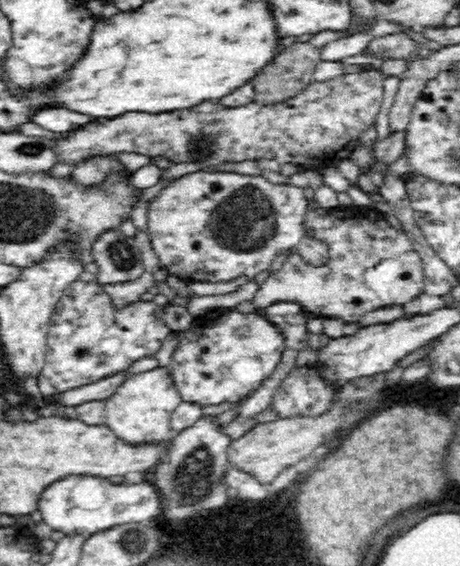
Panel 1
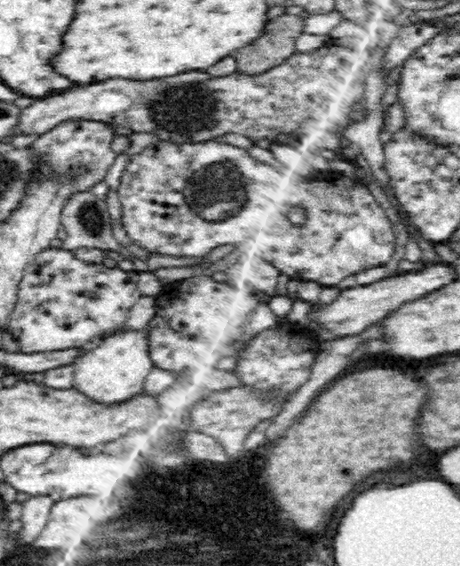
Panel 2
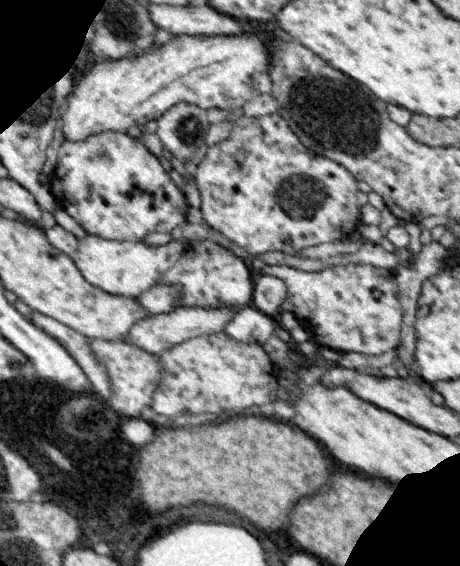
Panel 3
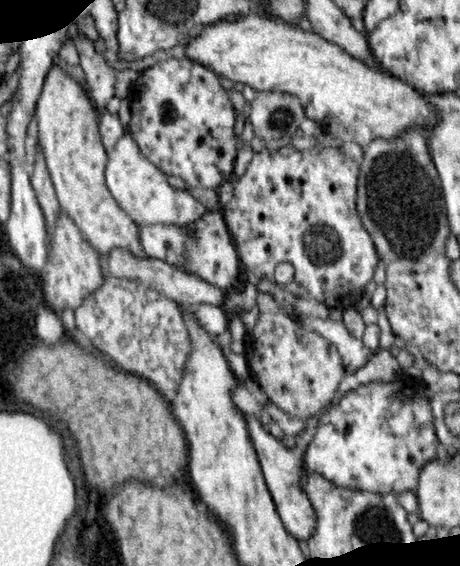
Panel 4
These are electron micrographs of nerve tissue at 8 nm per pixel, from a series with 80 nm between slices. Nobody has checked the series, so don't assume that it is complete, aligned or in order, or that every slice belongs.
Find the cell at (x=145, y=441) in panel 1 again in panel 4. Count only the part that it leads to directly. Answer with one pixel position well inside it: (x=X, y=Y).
(x=139, y=189)

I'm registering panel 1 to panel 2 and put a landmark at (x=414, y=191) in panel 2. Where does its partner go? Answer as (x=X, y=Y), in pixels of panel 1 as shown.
(x=432, y=223)

